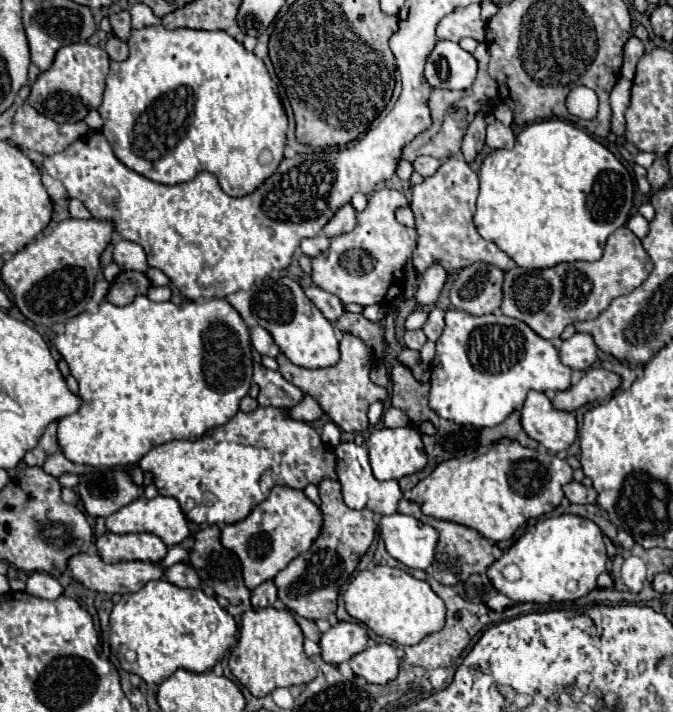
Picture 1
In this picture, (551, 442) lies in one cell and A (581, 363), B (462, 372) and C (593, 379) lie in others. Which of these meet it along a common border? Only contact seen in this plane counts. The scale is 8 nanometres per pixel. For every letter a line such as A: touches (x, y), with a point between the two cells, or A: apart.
A: apart
B: touches (528, 392)
C: touches (559, 408)

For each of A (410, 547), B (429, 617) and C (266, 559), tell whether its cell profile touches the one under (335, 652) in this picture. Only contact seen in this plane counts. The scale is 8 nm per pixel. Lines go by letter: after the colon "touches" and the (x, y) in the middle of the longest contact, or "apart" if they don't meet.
A: apart
B: touches (361, 623)
C: apart

